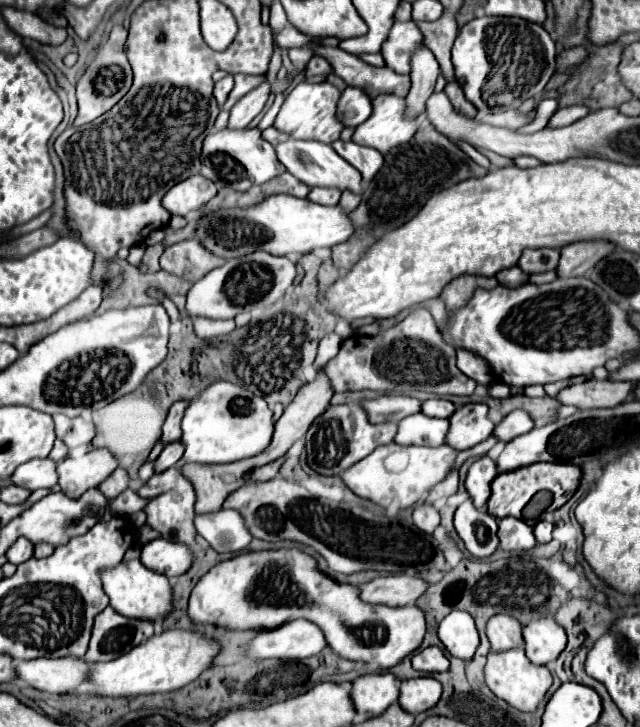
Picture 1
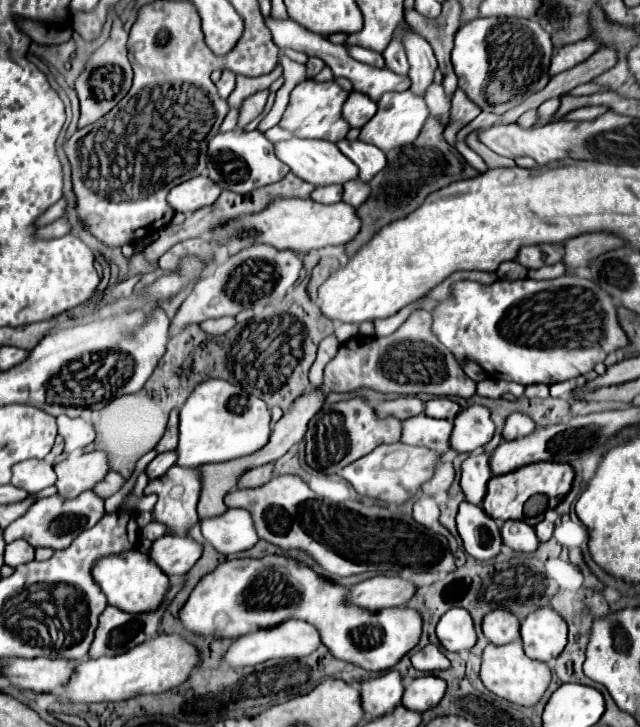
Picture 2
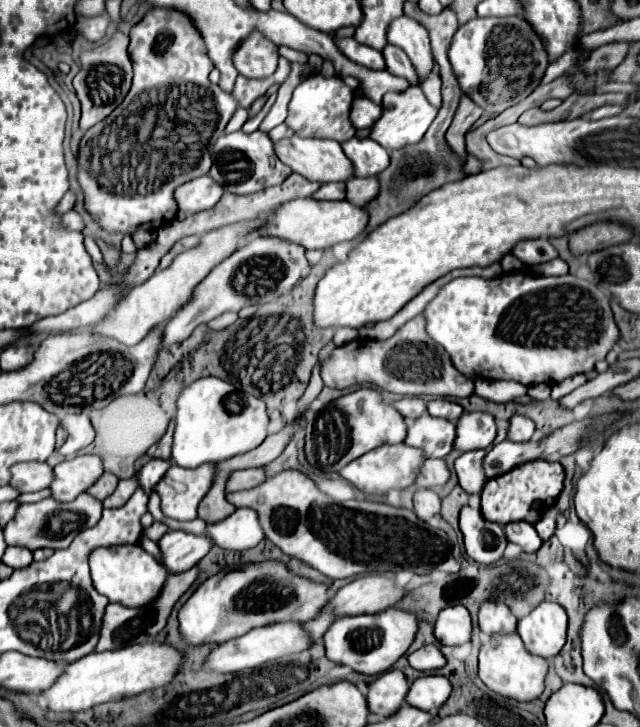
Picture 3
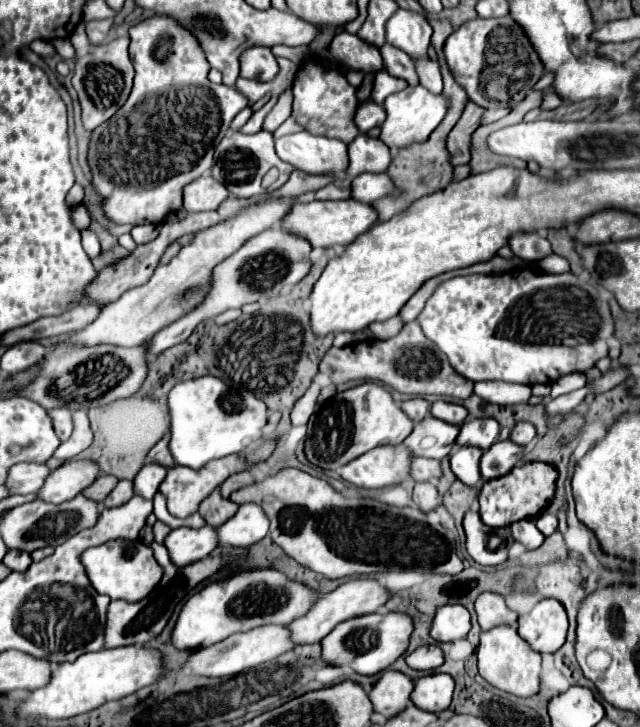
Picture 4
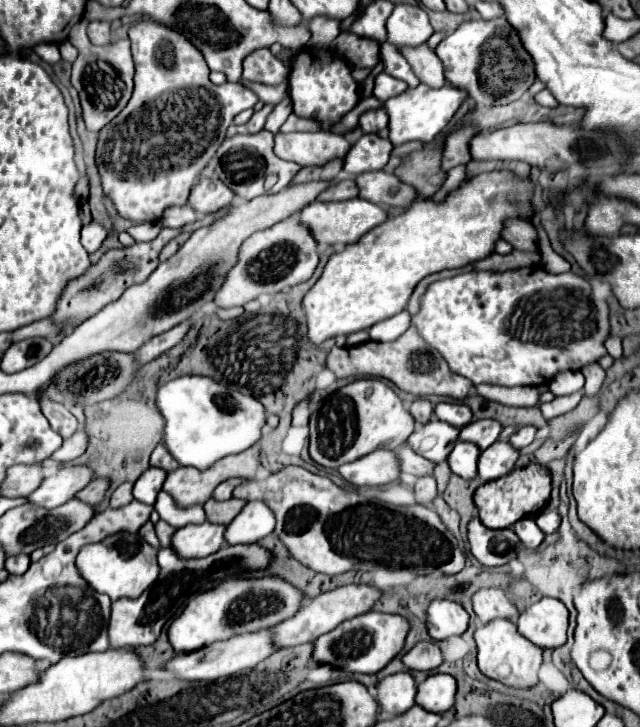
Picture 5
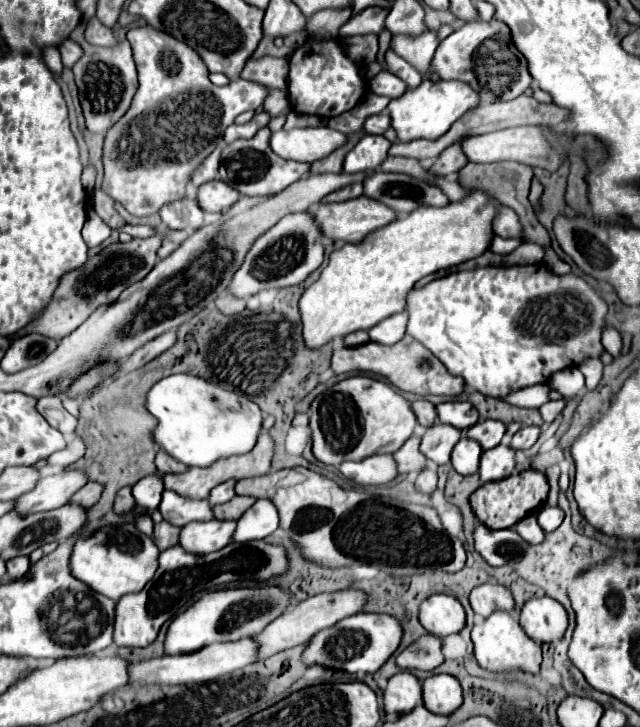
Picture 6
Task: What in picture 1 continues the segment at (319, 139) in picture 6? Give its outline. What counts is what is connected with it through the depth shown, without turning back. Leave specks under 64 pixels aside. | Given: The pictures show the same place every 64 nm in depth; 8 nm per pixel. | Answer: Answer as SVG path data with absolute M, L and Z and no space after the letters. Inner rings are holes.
M290 138L290 140L276 146L276 154L278 154L278 160L286 166L286 170L292 176L296 176L296 180L308 184L310 188L314 188L314 186L318 186L318 188L340 188L342 192L352 188L352 192L362 192L360 172L352 164L348 164L342 156L338 156L330 144Z

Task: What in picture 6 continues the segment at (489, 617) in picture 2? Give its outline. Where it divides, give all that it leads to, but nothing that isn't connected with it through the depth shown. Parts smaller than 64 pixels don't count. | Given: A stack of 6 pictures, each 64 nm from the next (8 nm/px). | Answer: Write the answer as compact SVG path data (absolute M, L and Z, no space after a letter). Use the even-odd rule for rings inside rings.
M488 582L474 588L470 594L470 604L472 610L482 618L488 618L496 610L504 610L504 612L514 610L514 600L510 590L498 582Z

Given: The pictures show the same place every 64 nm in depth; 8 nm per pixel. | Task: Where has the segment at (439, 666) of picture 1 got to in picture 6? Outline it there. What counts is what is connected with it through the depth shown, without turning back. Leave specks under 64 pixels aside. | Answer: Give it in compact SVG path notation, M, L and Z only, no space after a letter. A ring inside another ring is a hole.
M426 634L398 654L396 664L402 670L434 670L444 662L442 638Z

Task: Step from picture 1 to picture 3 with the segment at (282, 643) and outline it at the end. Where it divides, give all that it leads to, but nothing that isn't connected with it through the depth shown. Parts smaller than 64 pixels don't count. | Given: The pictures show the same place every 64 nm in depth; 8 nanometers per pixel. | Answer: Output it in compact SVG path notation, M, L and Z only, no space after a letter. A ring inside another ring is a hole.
M280 622L280 624L260 626L260 628L254 628L240 638L232 638L232 640L220 644L216 650L212 650L208 660L206 660L206 670L238 672L244 668L256 668L264 662L304 652L312 644L314 644L314 640L308 640L308 632L304 632L304 626L300 622Z

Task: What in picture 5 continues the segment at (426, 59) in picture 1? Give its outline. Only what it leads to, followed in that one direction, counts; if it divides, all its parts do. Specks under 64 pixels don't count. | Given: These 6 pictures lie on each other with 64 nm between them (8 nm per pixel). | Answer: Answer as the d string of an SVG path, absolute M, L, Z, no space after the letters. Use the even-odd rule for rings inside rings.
M398 4L394 8L386 22L386 30L388 42L396 48L420 46L434 34L426 12L420 6L410 4Z

